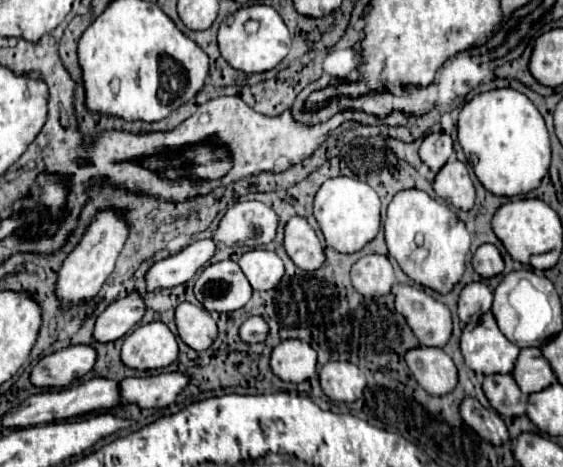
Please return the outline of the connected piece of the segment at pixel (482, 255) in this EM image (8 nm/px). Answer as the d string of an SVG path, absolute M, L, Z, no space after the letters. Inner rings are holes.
M493 244L479 246L477 252L473 254L471 264L473 264L475 272L481 274L483 278L491 278L491 276L497 276L503 272L503 258Z

